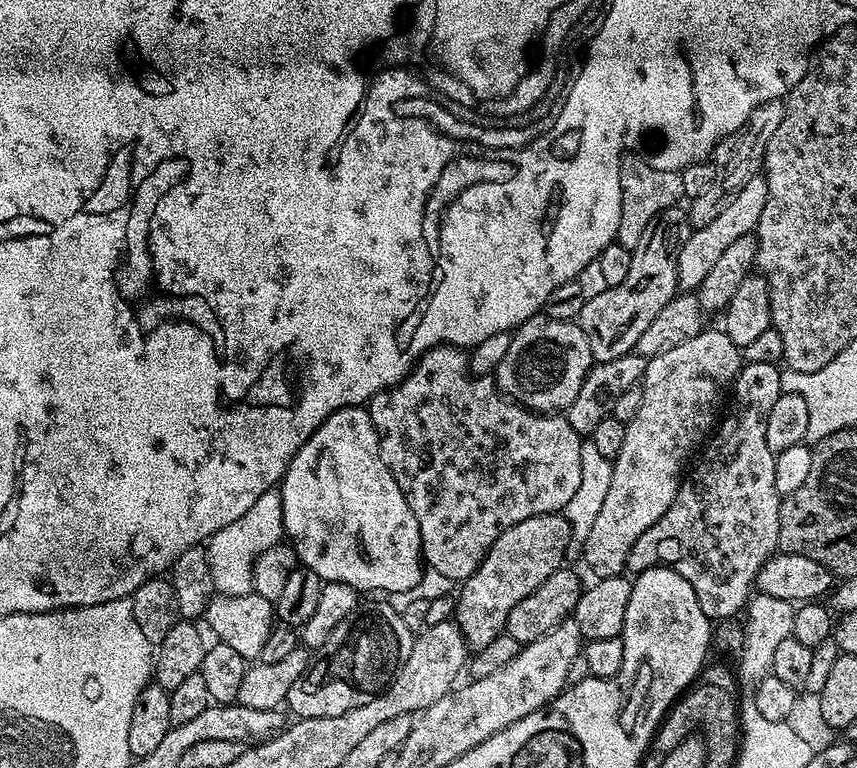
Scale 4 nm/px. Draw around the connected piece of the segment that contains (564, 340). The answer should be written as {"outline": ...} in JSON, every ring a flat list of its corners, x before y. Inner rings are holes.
{"outline":[[543,314,530,317,512,332,512,341,494,379,500,391,516,404,532,412,560,414,574,402,586,374,593,366,590,342,576,320,559,320]]}

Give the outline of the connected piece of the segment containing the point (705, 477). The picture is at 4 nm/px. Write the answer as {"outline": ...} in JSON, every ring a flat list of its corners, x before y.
{"outline":[[770,362,745,363,741,367,730,385,732,405,728,408,728,417,719,421,718,427,703,445,696,469,693,472,691,469,681,479,674,502,670,502,670,510,666,510,666,514,662,514,662,518,658,518,658,522,654,522,654,526,650,526,650,530,646,530,630,548,626,565,629,573,669,568,682,574,682,578,694,586,702,614,706,614,706,618,713,622,739,617,739,612,741,615,747,609,756,588,758,570,762,570,780,543,782,497,774,486,776,453,770,450,770,446,766,446,766,418,770,418,770,410,774,402,778,402,782,391,780,374,781,369]]}

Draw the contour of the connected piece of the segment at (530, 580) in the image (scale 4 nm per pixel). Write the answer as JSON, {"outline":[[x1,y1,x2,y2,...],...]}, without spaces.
{"outline":[[547,512,510,526,510,530,492,543,474,574,459,585,460,596,455,597,454,623,460,627,460,633,472,652,482,650,482,646,502,635,510,610,562,567,567,544,572,540,571,528,571,522,564,514]]}

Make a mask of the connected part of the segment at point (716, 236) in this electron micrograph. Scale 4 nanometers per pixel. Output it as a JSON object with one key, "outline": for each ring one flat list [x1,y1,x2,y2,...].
{"outline":[[763,175,750,178,742,190,738,190,738,198,734,198,714,218,714,222,708,223,707,226,695,229,686,238,682,250,678,254,678,278,680,279,679,287,684,290,695,290,702,286,702,278,710,274,710,269,717,264,721,254,729,248,738,238,755,233,758,222,762,218,762,209,766,207,766,194,768,187,764,181]]}

